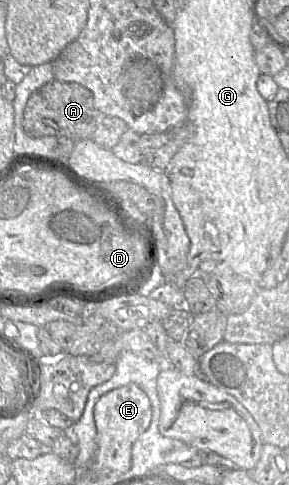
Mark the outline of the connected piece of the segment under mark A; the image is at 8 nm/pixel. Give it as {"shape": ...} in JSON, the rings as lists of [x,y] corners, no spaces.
{"shape":[[[56,79],[35,90],[27,100],[23,116],[24,132],[30,137],[69,137],[76,141],[92,139],[103,115],[94,107],[92,92],[75,82]]]}

